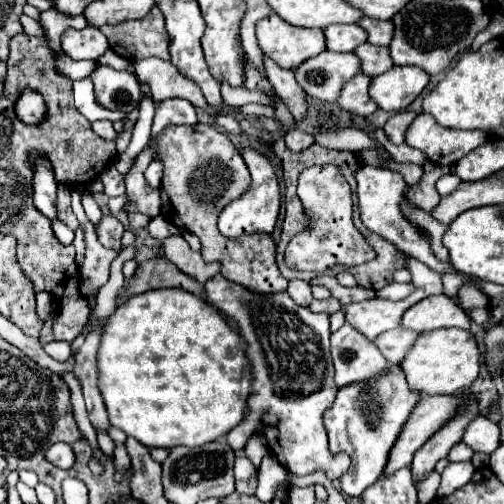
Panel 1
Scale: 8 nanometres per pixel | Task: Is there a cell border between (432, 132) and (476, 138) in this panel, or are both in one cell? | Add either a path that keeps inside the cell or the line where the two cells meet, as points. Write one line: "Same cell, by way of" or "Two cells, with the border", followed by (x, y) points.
Same cell, by way of (452, 142)

